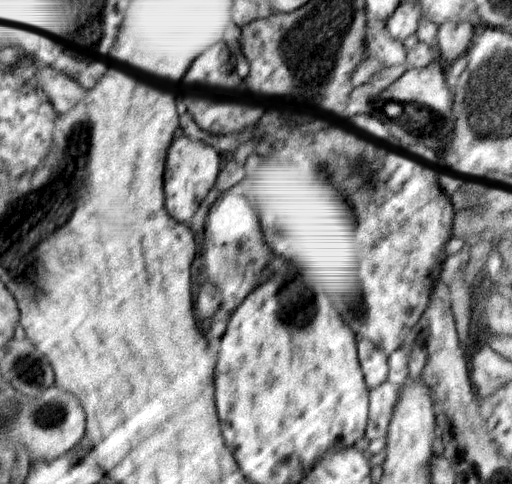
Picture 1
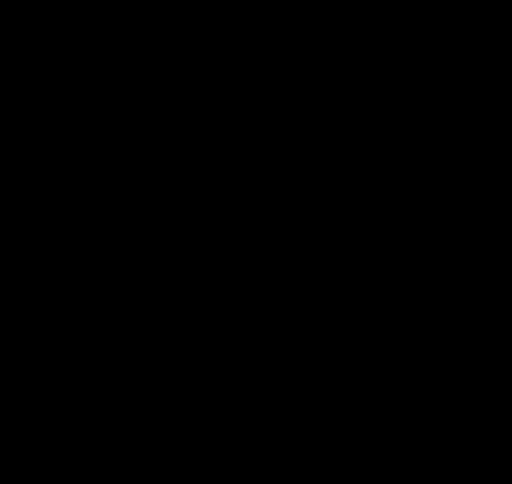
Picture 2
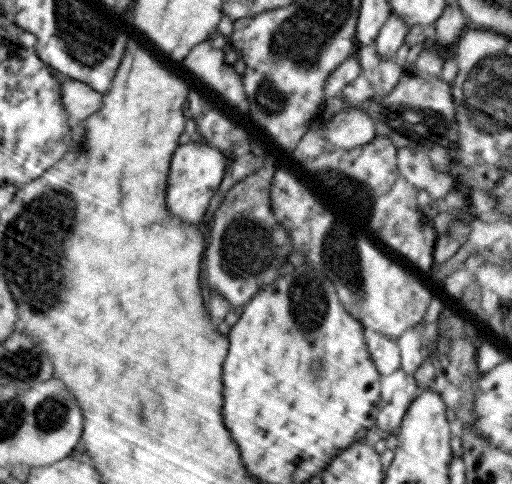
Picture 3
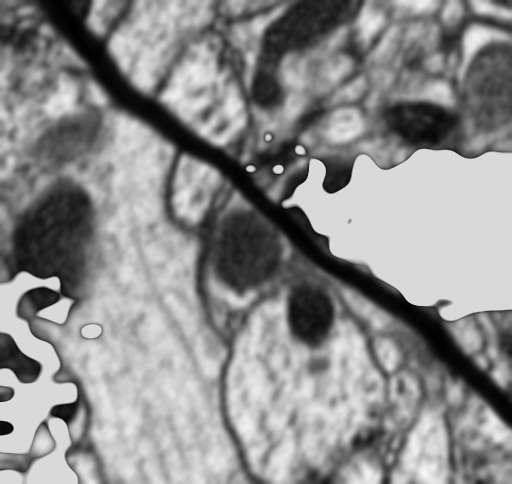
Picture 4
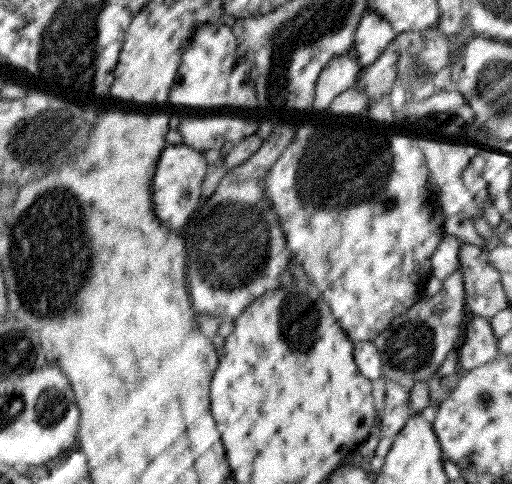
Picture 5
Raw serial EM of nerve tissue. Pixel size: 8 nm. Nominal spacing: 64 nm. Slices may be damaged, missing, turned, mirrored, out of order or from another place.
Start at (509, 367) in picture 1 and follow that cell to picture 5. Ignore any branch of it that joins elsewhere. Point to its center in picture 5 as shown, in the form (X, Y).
(480, 347)

